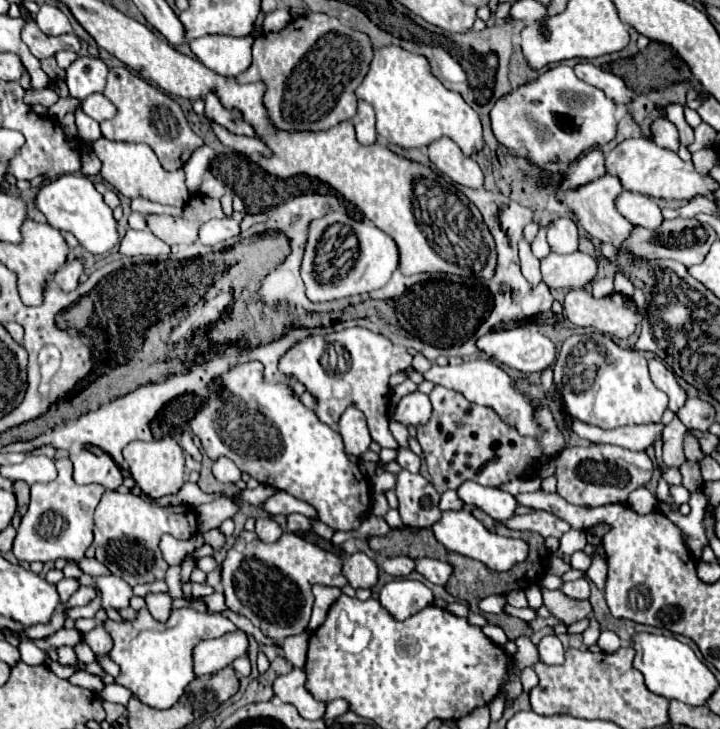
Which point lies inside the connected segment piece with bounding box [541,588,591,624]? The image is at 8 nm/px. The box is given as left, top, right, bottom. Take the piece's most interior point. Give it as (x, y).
(568, 611)

